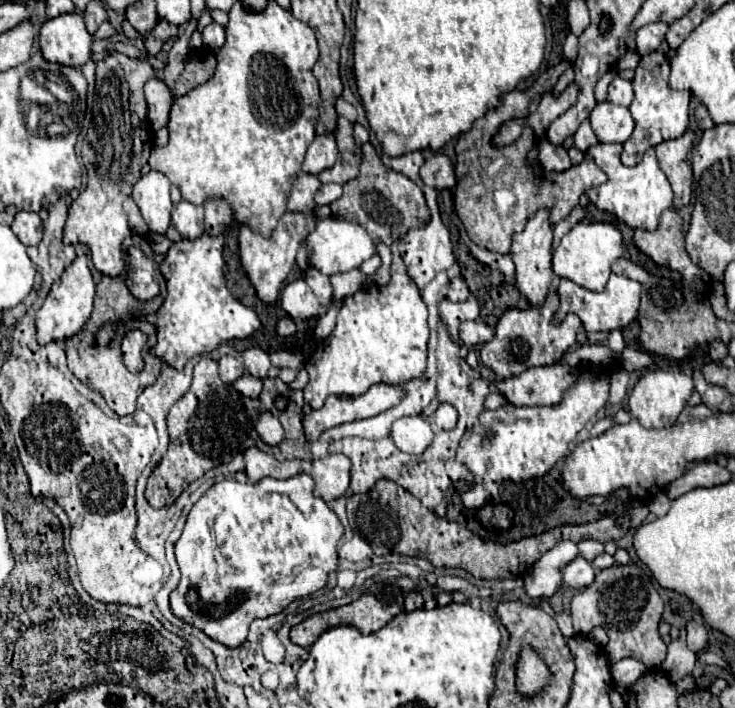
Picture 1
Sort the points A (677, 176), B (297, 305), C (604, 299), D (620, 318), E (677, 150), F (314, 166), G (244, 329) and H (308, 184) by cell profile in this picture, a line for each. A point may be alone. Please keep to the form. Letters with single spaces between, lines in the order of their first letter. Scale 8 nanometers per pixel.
A E
B
C D
F
G
H

